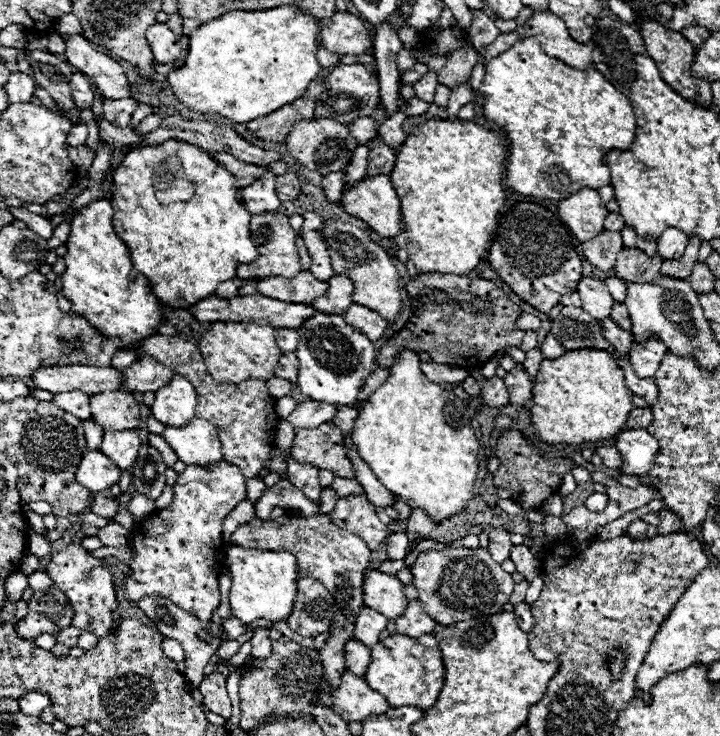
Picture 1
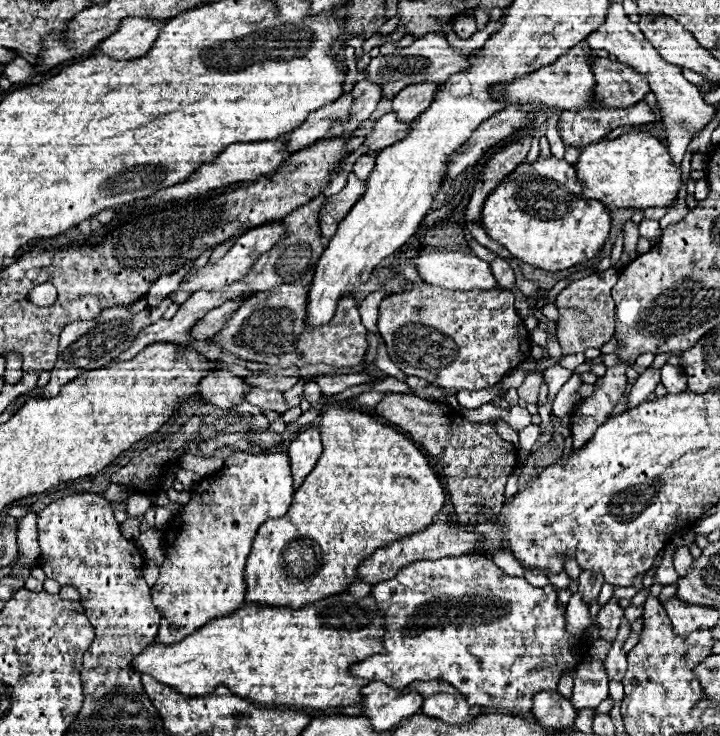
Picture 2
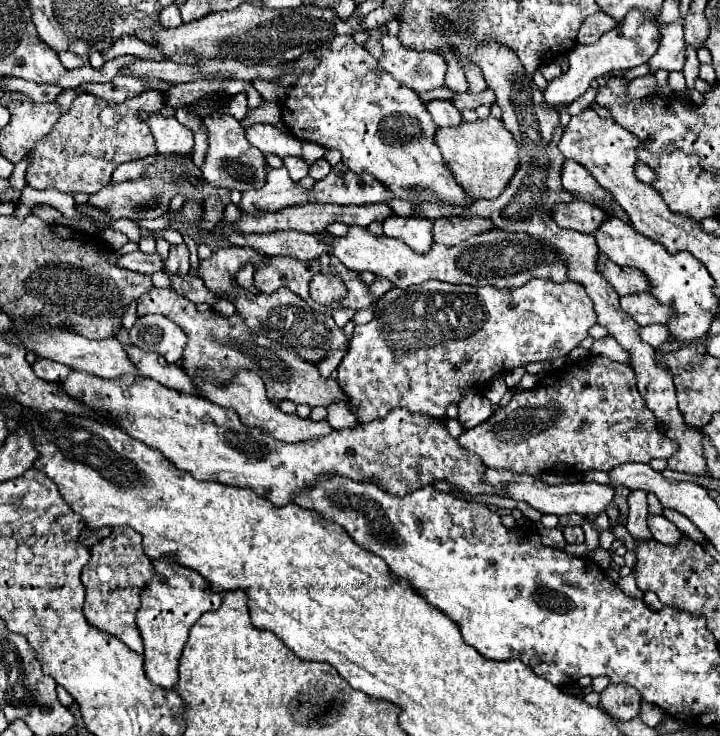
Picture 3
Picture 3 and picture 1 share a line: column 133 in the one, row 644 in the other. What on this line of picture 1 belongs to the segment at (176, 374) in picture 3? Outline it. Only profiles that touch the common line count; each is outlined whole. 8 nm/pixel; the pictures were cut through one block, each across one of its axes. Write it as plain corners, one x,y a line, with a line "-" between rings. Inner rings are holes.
356,640
346,642
344,664
346,664
346,670
354,672
354,676
364,676
370,664
370,648
366,648
362,642
356,642

